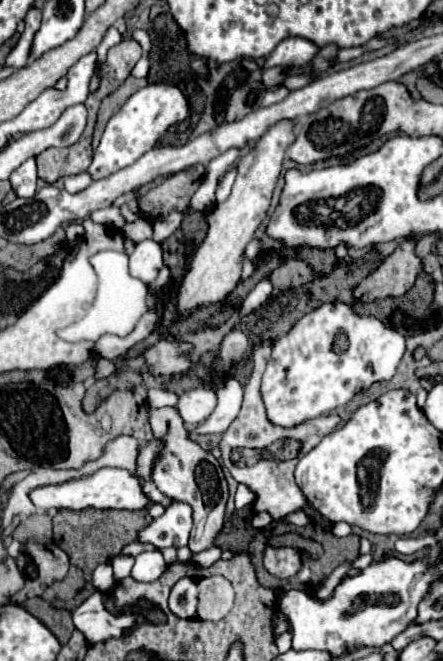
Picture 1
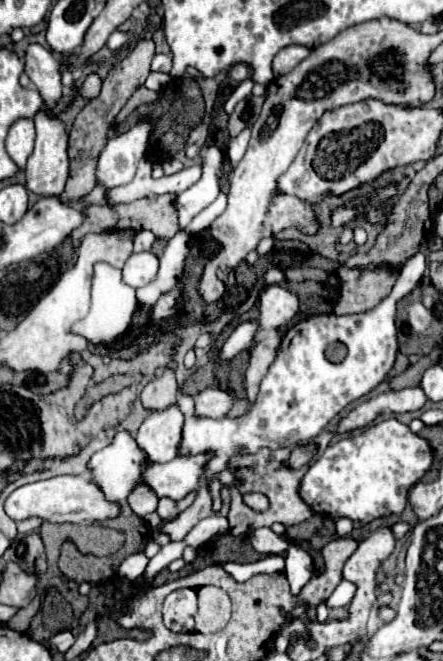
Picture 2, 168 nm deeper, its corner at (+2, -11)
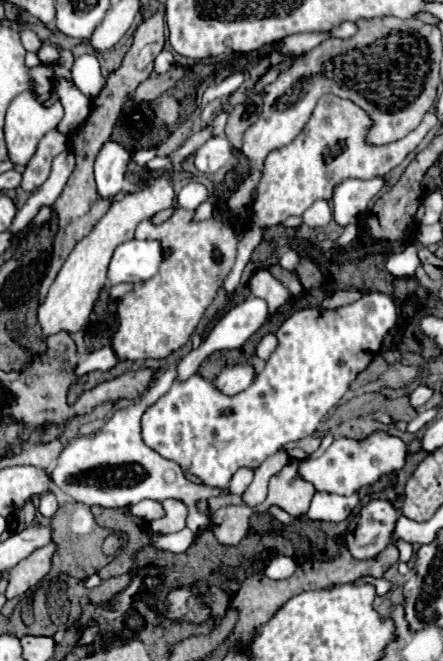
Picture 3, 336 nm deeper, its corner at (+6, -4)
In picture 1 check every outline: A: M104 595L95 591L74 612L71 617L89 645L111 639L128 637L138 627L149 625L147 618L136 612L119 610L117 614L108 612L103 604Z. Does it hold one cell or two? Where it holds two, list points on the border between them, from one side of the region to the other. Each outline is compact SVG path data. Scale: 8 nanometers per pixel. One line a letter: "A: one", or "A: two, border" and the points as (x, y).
A: one

